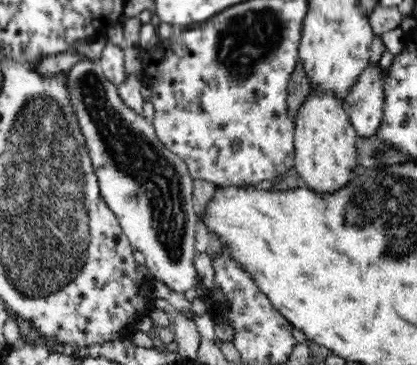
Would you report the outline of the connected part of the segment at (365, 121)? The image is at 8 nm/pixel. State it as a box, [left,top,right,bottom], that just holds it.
[343,63,384,136]

